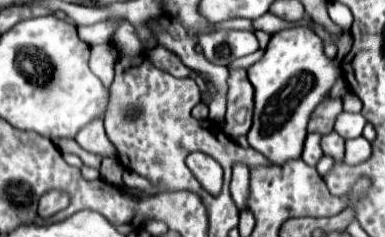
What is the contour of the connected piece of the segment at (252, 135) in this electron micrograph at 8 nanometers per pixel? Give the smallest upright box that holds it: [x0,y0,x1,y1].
[248,27,340,165]

